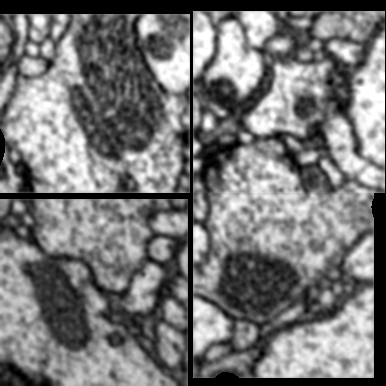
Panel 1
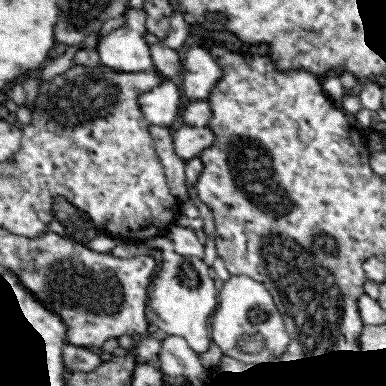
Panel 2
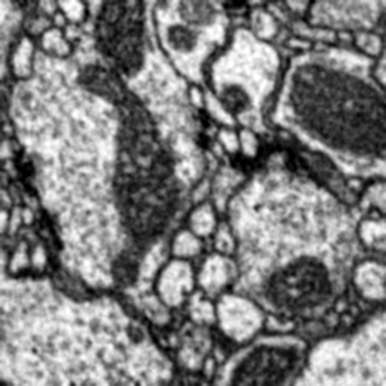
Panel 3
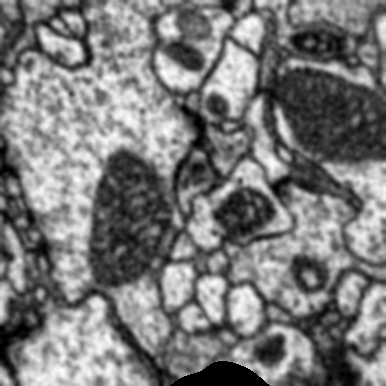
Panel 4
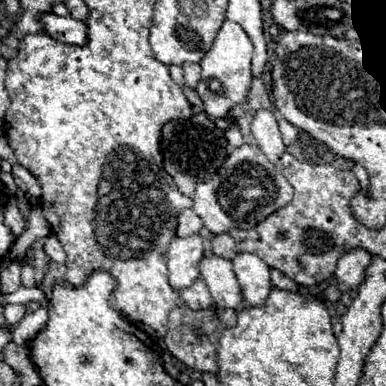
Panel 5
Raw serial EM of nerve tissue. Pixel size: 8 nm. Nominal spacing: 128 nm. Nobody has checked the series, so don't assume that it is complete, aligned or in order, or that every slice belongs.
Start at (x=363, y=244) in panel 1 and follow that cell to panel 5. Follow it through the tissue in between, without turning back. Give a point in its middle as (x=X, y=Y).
(x=350, y=272)

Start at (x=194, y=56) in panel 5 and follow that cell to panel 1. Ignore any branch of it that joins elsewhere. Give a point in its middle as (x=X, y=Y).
(x=177, y=45)

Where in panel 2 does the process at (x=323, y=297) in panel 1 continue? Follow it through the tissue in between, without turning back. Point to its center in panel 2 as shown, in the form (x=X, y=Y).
(x=16, y=94)

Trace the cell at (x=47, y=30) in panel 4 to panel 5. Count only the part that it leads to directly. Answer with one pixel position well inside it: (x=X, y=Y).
(x=67, y=30)

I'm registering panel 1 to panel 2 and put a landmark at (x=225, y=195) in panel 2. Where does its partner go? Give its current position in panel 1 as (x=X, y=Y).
(x=167, y=172)

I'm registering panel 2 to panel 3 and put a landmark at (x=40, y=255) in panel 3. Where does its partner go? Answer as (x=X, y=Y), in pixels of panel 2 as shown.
(x=327, y=65)

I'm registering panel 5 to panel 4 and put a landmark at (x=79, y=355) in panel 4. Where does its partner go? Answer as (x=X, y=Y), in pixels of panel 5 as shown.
(x=82, y=336)

